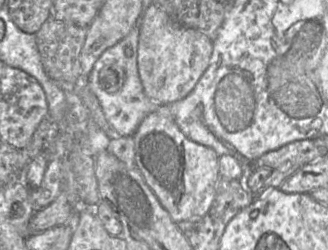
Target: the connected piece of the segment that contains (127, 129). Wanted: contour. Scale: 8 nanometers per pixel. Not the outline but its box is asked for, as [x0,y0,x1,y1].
[90,38,163,136]

